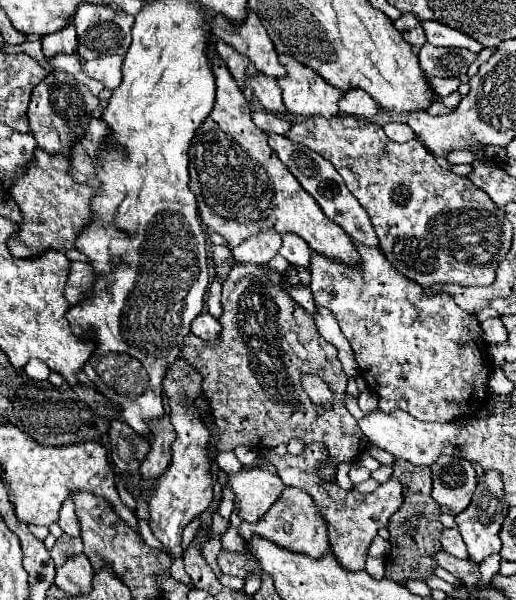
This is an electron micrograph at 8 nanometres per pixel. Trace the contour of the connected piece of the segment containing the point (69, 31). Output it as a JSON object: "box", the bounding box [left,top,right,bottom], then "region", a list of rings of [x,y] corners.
{"box":[43,22,77,56],"region":[[[69,22],[65,28],[49,34],[49,36],[43,36],[43,54],[49,56],[49,54],[57,54],[57,52],[75,52],[77,48],[77,38],[75,38],[75,26]]]}

